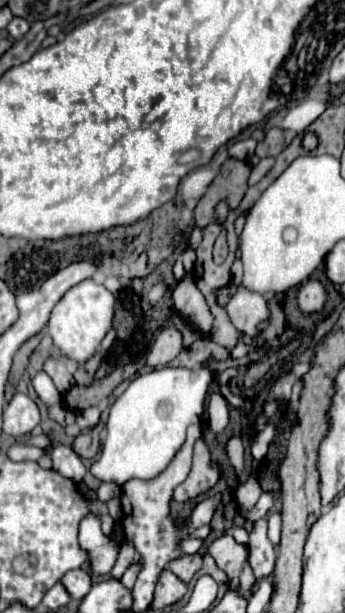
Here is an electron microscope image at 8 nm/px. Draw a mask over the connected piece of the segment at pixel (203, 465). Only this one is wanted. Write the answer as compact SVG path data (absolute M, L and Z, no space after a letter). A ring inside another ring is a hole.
M199 440L195 444L195 456L193 456L193 468L189 472L189 476L185 478L185 482L181 482L175 488L173 498L183 502L189 498L195 498L199 494L205 494L215 482L219 480L219 470L215 466L211 466L209 462L209 452L203 440Z

